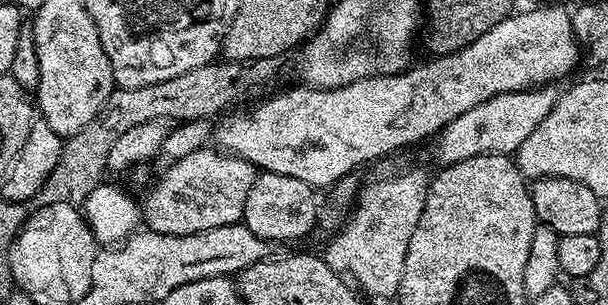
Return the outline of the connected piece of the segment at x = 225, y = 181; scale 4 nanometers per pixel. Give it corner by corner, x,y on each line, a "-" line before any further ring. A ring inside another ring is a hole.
204,145
166,165
163,176
141,199
141,219
150,230
166,235
192,235
242,220
245,197
249,197
257,174
250,161

